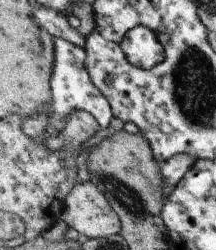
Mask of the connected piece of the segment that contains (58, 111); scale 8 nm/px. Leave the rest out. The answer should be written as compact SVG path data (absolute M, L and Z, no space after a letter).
M55 38L56 62L52 74L52 94L54 98L54 112L48 115L46 131L59 136L64 129L67 117L77 109L83 109L95 115L102 128L107 128L113 120L114 112L101 89L92 81L90 72L86 67L88 52L64 38Z

